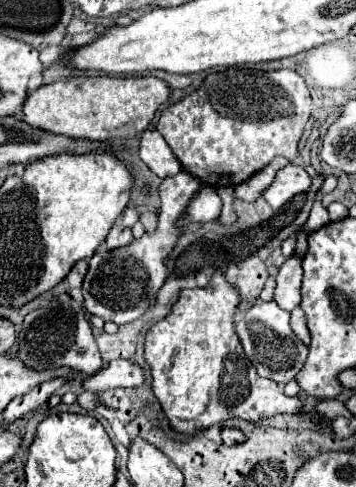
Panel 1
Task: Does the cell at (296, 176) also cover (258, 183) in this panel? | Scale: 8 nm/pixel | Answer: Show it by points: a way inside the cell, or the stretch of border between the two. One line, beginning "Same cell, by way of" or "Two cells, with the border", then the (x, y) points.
Two cells, with the border (262, 196), (265, 188), (273, 181), (275, 174), (281, 168), (291, 163)

